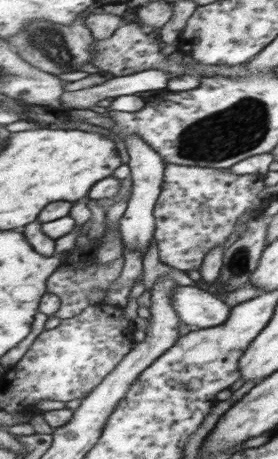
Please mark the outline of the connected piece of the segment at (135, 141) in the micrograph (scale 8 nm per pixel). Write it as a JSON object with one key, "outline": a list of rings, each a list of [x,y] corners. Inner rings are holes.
{"outline":[[[140,134],[126,136],[125,144],[130,157],[127,163],[130,168],[129,176],[134,180],[134,187],[127,202],[127,209],[119,220],[120,232],[124,248],[139,250],[144,257],[151,241],[156,241],[156,218],[154,210],[162,191],[166,166],[164,158],[150,144],[147,144],[145,139],[140,137]]]}

